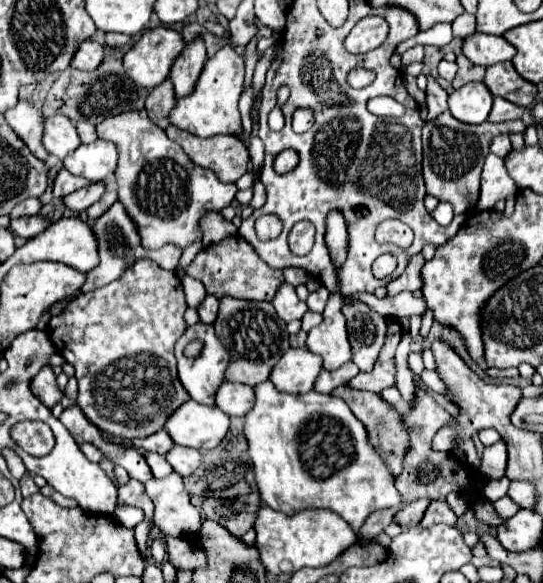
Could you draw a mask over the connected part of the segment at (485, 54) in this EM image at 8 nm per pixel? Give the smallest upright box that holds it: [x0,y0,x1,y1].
[463,34,515,66]

